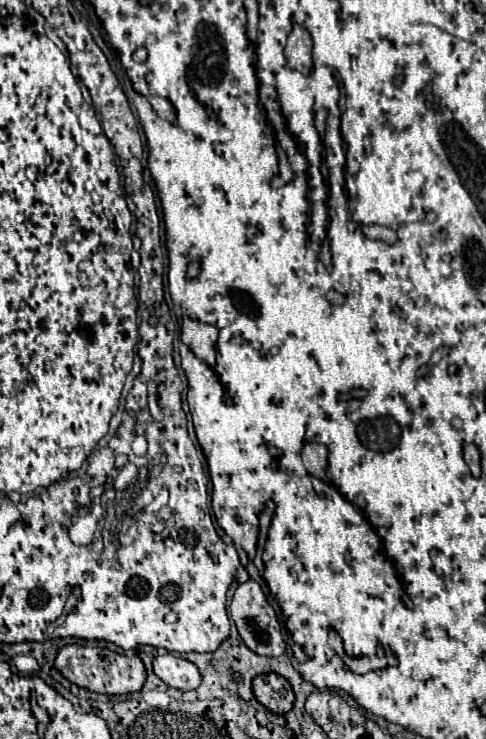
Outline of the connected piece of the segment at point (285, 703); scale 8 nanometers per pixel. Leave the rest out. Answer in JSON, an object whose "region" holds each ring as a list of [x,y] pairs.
{"region":[[[264,673],[254,679],[254,695],[256,699],[272,713],[284,715],[292,709],[294,693],[290,683],[276,673]]]}

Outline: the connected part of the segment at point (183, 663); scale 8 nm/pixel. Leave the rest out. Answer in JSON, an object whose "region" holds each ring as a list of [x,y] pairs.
{"region":[[[166,653],[166,655],[160,655],[154,659],[154,673],[166,685],[176,687],[180,691],[196,689],[202,683],[202,675],[200,675],[198,667],[172,653]]]}

